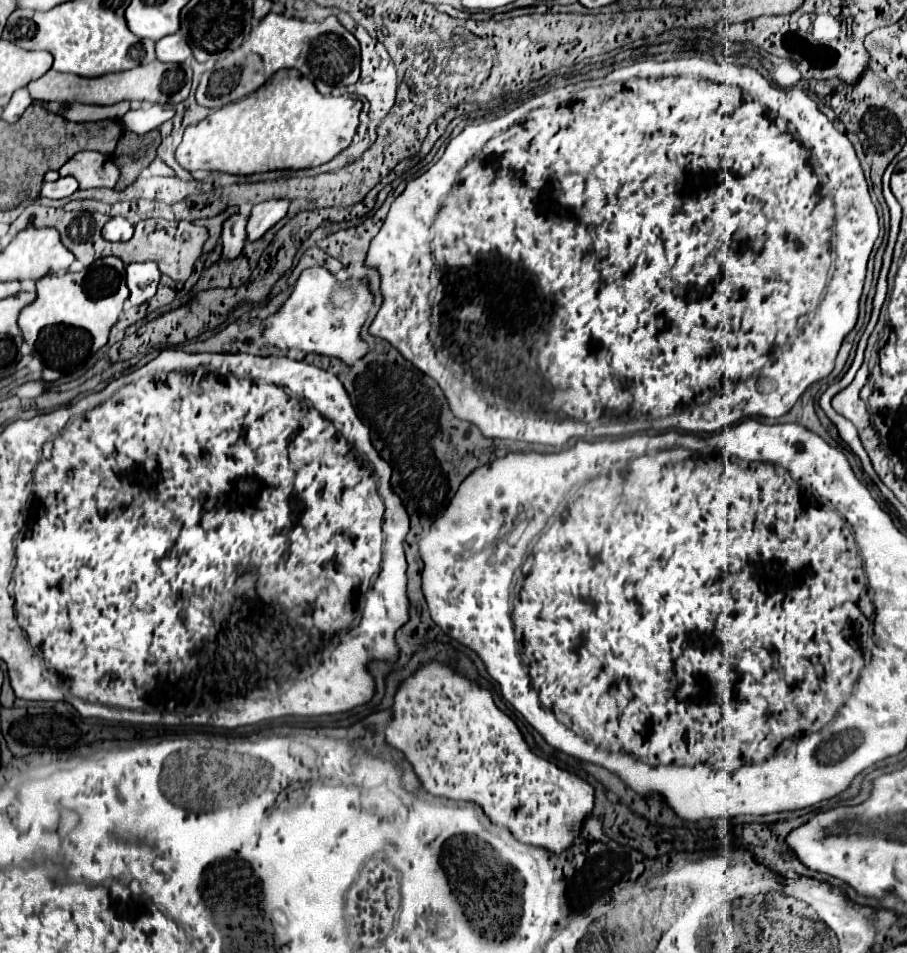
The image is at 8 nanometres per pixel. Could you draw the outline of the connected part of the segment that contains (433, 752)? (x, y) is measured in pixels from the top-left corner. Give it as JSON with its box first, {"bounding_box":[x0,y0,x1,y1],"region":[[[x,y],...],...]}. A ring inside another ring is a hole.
{"bounding_box":[386,663,594,853],"region":[[[440,663],[424,665],[398,689],[394,697],[394,719],[386,729],[386,741],[406,755],[426,791],[454,801],[478,803],[492,823],[504,825],[506,829],[512,829],[520,841],[544,847],[552,853],[560,853],[572,845],[576,829],[574,825],[568,825],[588,817],[594,807],[594,789],[586,781],[532,753],[516,723],[494,705],[492,695],[486,689],[480,689],[476,683],[456,675]],[[534,811],[552,813],[552,827],[562,829],[554,831],[548,821],[538,825],[532,823],[532,827],[524,829],[520,825],[520,815]]]}

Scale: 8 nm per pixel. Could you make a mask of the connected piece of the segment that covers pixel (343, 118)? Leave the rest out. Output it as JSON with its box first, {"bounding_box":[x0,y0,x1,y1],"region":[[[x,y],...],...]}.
{"bounding_box":[176,69,360,175],"region":[[[280,69],[256,93],[186,127],[176,161],[190,173],[208,169],[232,175],[318,167],[352,143],[360,109],[358,99],[320,95],[300,71]]]}

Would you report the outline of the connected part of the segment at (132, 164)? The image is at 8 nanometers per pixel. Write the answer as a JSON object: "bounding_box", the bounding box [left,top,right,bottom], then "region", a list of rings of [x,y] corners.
{"bounding_box":[112,129,160,191],"region":[[[152,129],[144,135],[124,133],[112,153],[112,161],[120,169],[120,179],[116,183],[116,191],[126,189],[130,183],[136,181],[138,173],[152,163],[156,157],[156,147],[160,145],[158,129]]]}

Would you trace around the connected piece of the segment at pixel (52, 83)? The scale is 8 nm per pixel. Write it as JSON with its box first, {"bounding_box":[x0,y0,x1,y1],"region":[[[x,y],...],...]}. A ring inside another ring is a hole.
{"bounding_box":[28,61,192,105],"region":[[[152,61],[148,65],[140,65],[130,71],[122,73],[108,73],[96,79],[86,79],[70,73],[60,73],[50,69],[40,79],[28,85],[28,91],[36,99],[44,101],[58,101],[58,103],[88,103],[88,105],[114,105],[118,101],[148,101],[158,105],[176,105],[184,101],[190,93],[192,85],[192,69],[188,65],[178,63],[162,63]]]}

